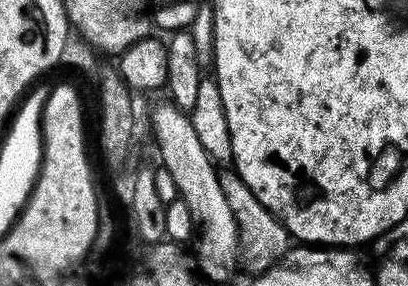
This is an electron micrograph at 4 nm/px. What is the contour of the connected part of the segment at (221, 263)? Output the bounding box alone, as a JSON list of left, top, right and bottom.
[150,102,240,268]

